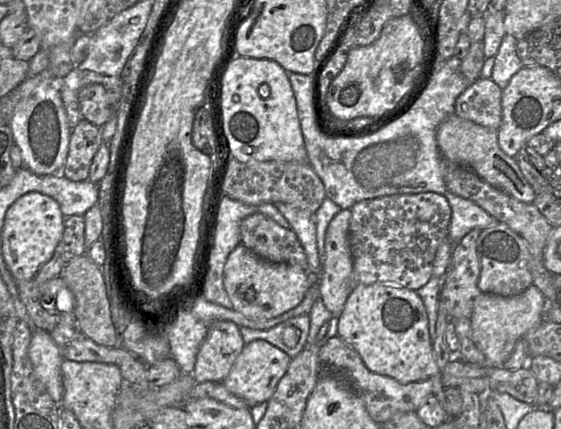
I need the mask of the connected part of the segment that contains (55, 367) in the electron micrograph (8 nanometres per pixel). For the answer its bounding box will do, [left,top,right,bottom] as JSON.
[28,329,64,404]

